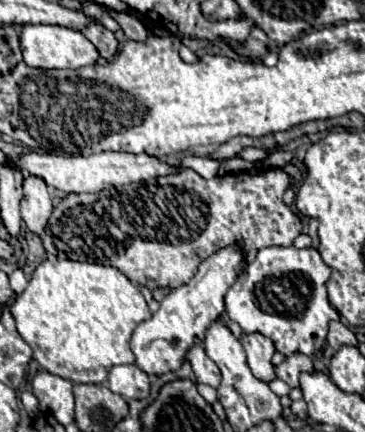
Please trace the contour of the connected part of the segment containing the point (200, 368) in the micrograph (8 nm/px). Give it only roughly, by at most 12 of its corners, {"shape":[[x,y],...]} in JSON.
{"shape":[[200,345],[188,351],[198,383],[214,389],[222,381],[220,369]]}

